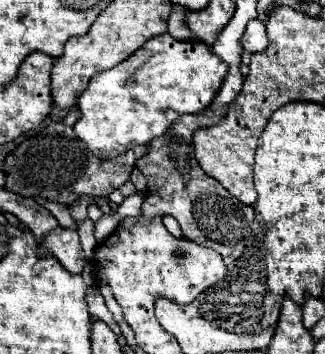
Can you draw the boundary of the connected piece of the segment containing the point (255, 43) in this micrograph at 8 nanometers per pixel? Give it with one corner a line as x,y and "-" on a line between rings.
252,20
252,22
248,22
246,32
244,32
244,38
242,38
242,44
244,44
244,50
250,52
250,54
264,52
264,48
268,46
266,26
264,26
260,20

